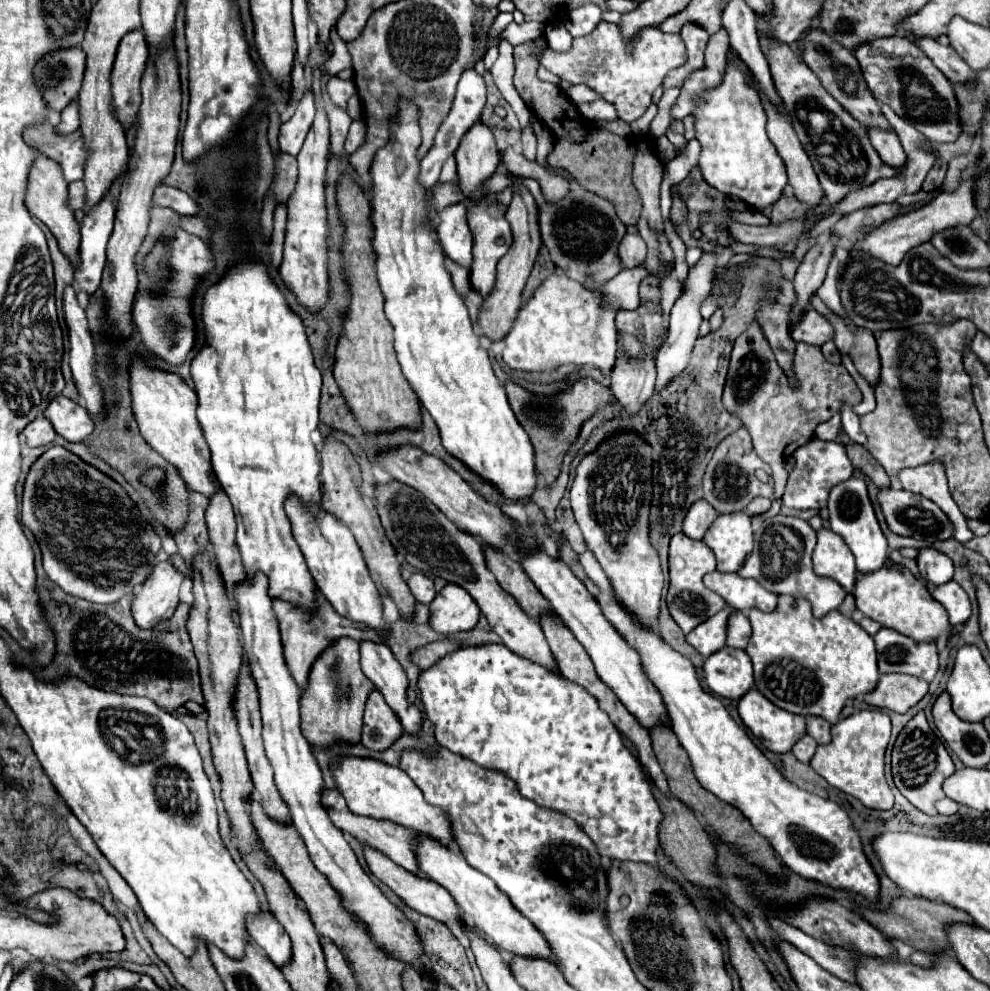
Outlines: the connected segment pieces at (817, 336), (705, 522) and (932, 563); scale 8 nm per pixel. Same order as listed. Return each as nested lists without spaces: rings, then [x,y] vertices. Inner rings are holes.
[[[806,310],[800,320],[796,320],[796,324],[790,328],[790,336],[796,342],[808,342],[814,346],[822,346],[826,340],[832,338],[832,334],[834,332],[830,322],[816,310]]]
[[[698,500],[698,502],[694,502],[690,506],[690,510],[688,510],[686,518],[684,518],[682,530],[684,530],[686,536],[690,536],[694,540],[702,540],[716,516],[718,516],[718,512],[712,506],[708,506],[708,502]]]
[[[920,548],[916,562],[918,562],[920,574],[926,582],[934,582],[936,586],[940,586],[940,584],[952,580],[954,566],[952,566],[952,560],[944,552],[940,552],[936,548]]]

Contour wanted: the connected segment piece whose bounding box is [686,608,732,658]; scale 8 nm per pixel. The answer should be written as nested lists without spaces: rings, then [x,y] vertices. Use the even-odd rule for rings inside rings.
[[[724,608],[718,614],[714,614],[712,618],[708,618],[706,622],[698,624],[688,636],[686,640],[706,658],[712,652],[720,650],[726,644],[726,620],[728,614],[732,612],[732,608]]]

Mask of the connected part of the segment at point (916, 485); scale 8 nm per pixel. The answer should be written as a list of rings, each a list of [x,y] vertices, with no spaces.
[[[940,460],[928,462],[924,466],[916,466],[916,468],[904,468],[898,474],[898,478],[902,480],[902,488],[921,494],[941,508],[954,524],[954,536],[960,538],[960,542],[968,542],[974,538],[974,532],[968,528],[966,516],[960,512],[960,508],[948,492],[946,466]]]

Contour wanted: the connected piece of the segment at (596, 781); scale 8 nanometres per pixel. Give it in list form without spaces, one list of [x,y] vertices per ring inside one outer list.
[[[494,642],[460,646],[442,656],[428,670],[420,672],[418,690],[422,694],[422,710],[434,724],[436,740],[442,746],[474,760],[478,766],[504,772],[516,780],[526,798],[574,818],[602,856],[648,864],[658,862],[660,808],[638,760],[622,744],[616,726],[612,726],[608,714],[596,706],[596,698],[592,698],[588,690]]]

